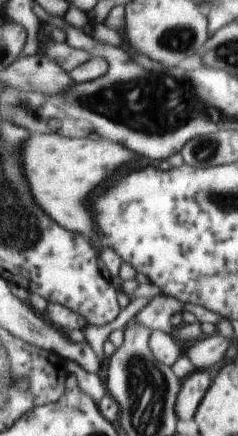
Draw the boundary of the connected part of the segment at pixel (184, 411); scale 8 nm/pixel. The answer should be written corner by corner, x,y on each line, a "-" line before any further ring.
210,369
194,371
191,376
183,380
183,386
177,399
177,414
179,419
192,419
195,417
205,393
213,384
215,371

